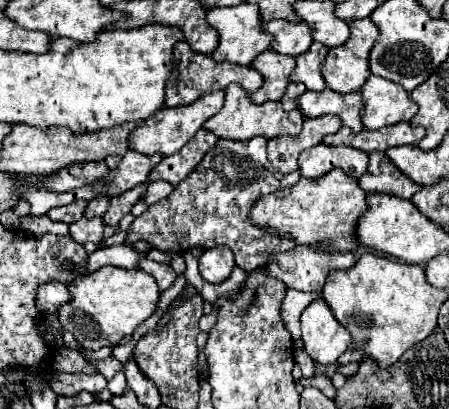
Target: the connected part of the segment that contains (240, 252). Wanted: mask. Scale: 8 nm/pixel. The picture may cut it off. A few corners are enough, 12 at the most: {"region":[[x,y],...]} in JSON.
{"region":[[260,136],[218,140],[126,244],[182,254],[226,246],[252,272],[296,244],[248,220],[294,186]]}

